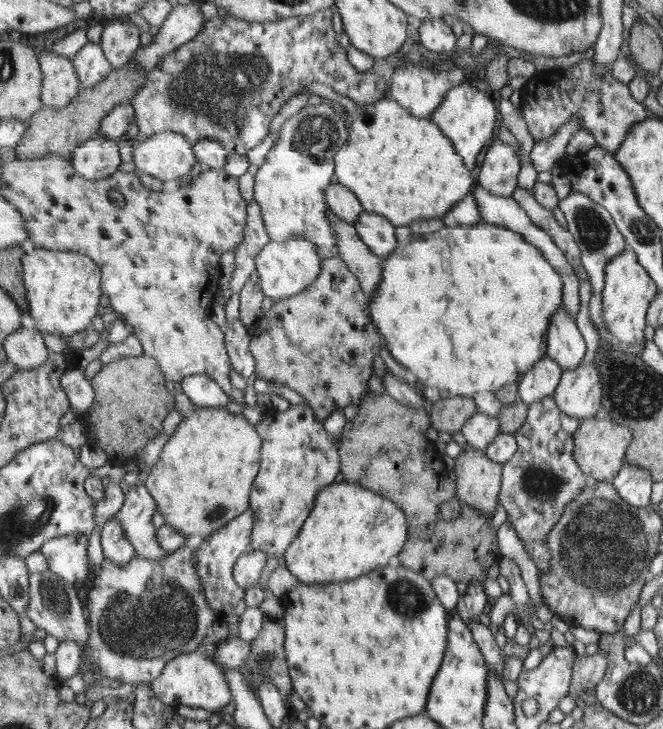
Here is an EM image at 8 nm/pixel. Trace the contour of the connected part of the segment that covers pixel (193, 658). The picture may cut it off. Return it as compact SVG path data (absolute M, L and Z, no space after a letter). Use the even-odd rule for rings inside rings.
M201 650L176 657L163 670L163 673L150 683L155 693L168 705L201 708L210 713L221 713L222 708L234 700L233 691L225 672L213 659L207 658Z

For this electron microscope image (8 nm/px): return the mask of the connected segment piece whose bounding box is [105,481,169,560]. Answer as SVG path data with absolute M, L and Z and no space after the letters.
M145 484L129 486L127 493L124 494L124 499L119 510L113 514L105 522L114 518L123 528L127 538L134 544L136 554L145 558L161 560L167 558L169 551L165 550L158 540L158 528L153 526L153 516L158 511L158 503L154 495L150 493Z

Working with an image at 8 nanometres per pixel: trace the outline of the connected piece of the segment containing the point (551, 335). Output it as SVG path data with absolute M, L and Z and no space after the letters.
M564 304L551 318L547 338L547 355L551 356L564 371L577 370L582 365L587 354L587 344L577 328L574 317L568 314Z

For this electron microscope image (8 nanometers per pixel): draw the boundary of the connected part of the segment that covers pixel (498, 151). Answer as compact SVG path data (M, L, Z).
M498 138L488 148L480 169L478 181L482 188L499 197L514 196L522 165L509 144Z

